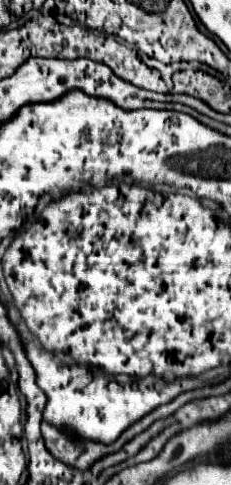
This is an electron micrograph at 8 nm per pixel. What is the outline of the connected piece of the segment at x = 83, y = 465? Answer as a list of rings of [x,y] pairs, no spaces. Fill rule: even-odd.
[[[179,395],[165,405],[159,405],[157,409],[153,409],[151,413],[147,413],[145,417],[141,417],[137,423],[133,423],[129,429],[125,429],[113,443],[105,445],[105,443],[95,443],[95,441],[81,441],[77,439],[73,433],[69,431],[61,431],[55,425],[43,421],[41,423],[41,433],[45,439],[47,449],[63,463],[77,467],[77,469],[89,469],[89,465],[93,465],[93,461],[101,459],[107,453],[115,453],[119,451],[129,439],[133,439],[137,433],[141,433],[143,429],[147,429],[155,419],[159,417],[167,417],[169,413],[173,413],[173,409],[181,407],[179,403]]]

